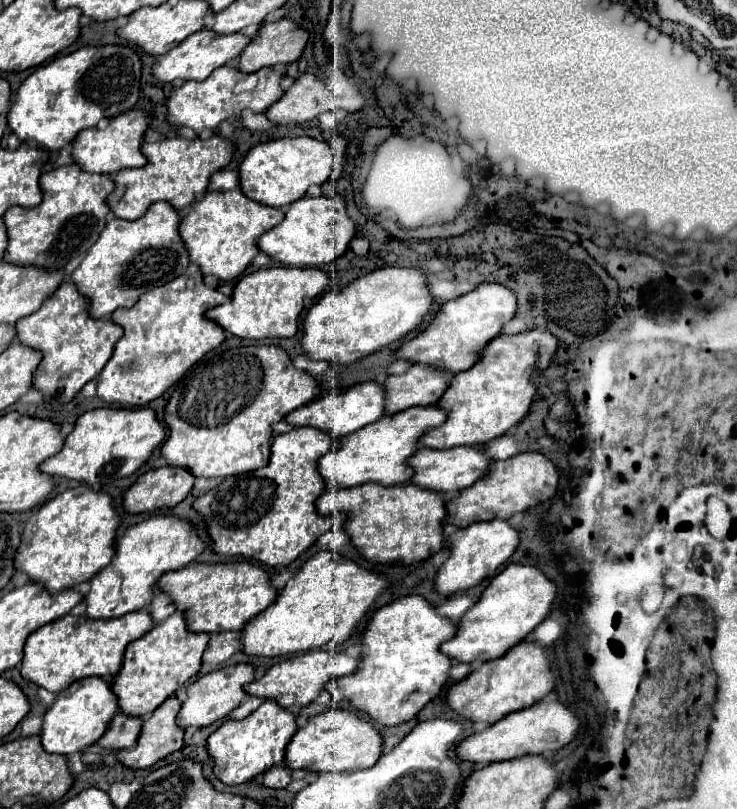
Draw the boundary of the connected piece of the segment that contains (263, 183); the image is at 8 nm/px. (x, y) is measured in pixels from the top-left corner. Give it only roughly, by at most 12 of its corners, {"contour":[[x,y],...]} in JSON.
{"contour":[[314,138],[258,144],[238,164],[250,200],[282,208],[336,174]]}

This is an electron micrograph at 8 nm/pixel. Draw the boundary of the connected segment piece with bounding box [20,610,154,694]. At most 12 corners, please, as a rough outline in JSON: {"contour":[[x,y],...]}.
{"contour":[[58,618],[28,636],[22,678],[54,694],[112,678],[152,626]]}

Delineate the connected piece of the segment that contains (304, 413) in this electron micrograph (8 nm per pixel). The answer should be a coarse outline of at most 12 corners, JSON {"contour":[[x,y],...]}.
{"contour":[[360,382],[284,420],[338,438],[384,416],[384,388]]}

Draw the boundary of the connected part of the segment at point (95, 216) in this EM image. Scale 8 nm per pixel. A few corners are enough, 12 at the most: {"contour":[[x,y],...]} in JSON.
{"contour":[[106,174],[40,176],[42,202],[2,216],[2,260],[76,264],[104,230]]}

